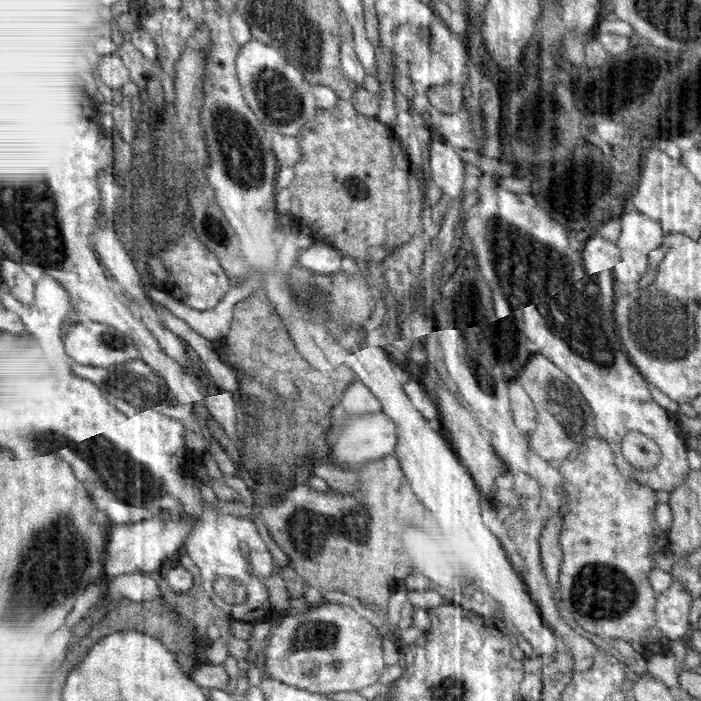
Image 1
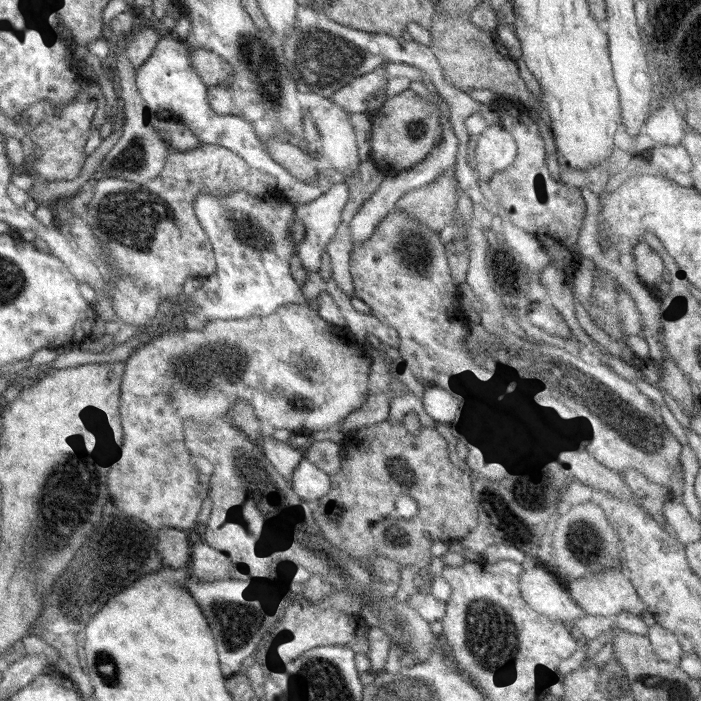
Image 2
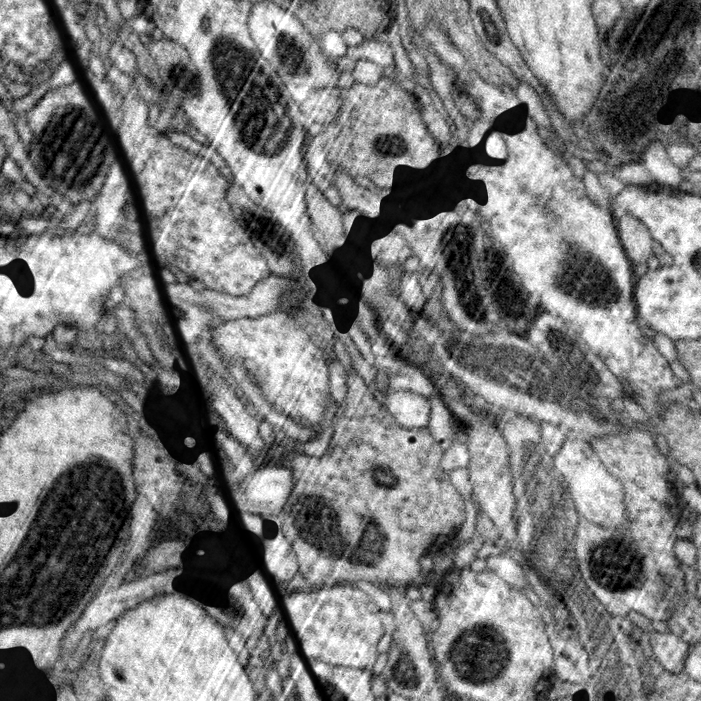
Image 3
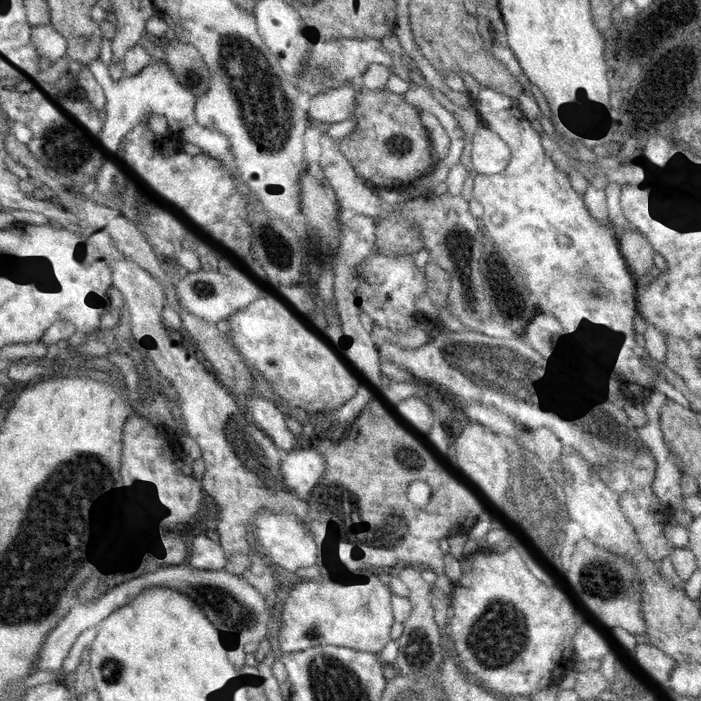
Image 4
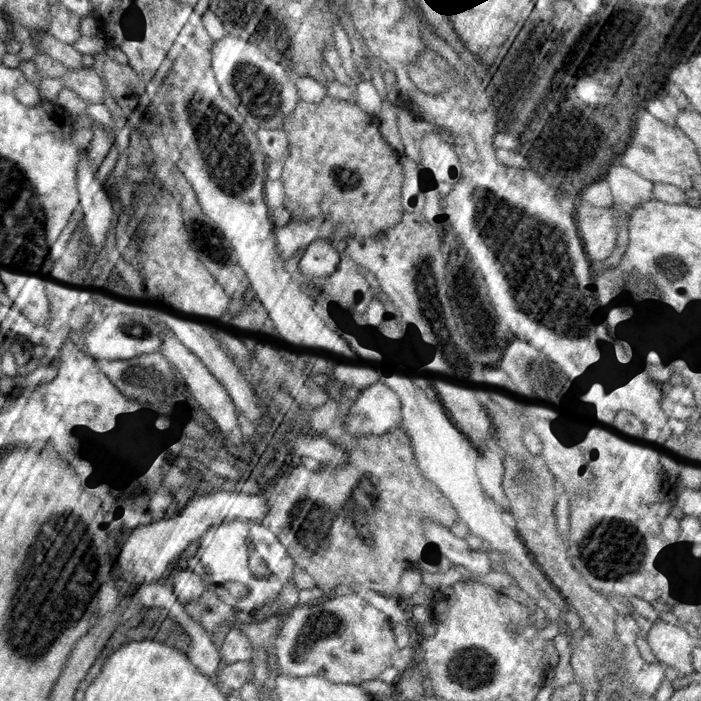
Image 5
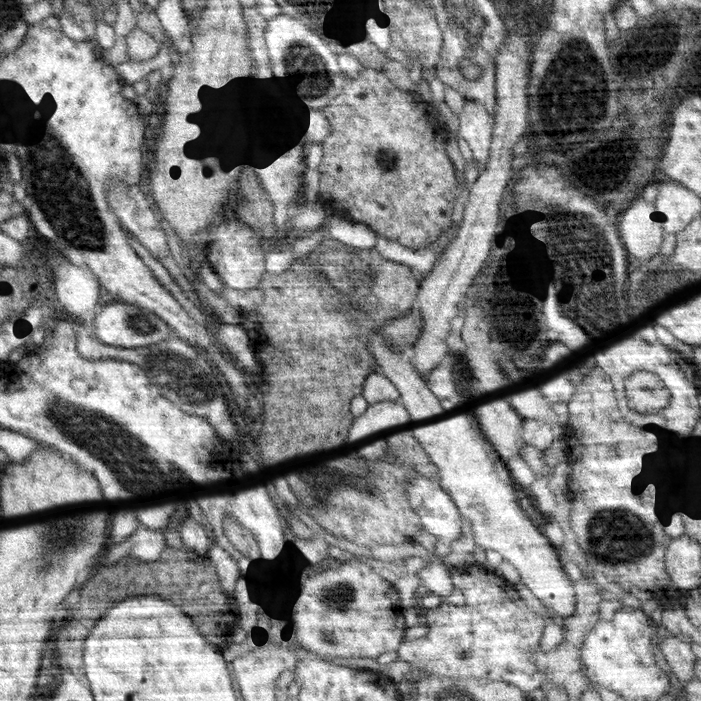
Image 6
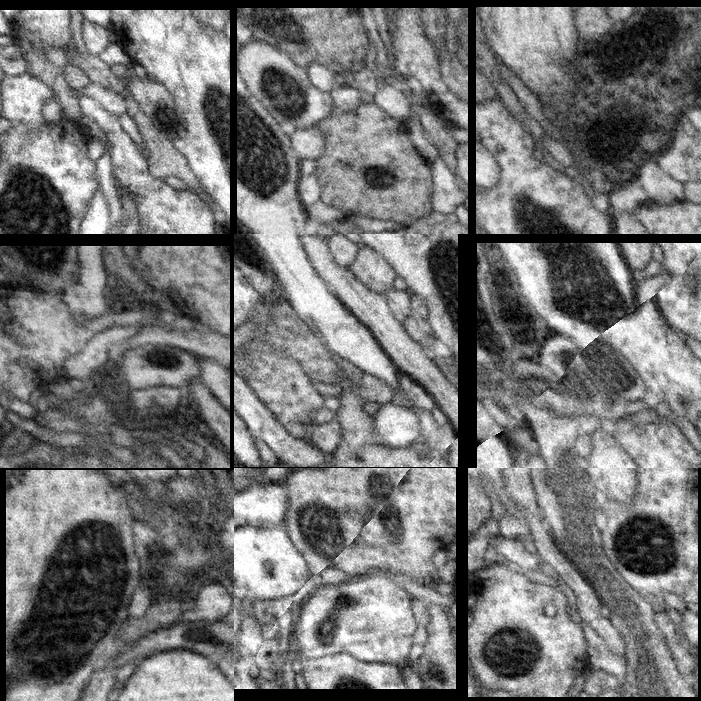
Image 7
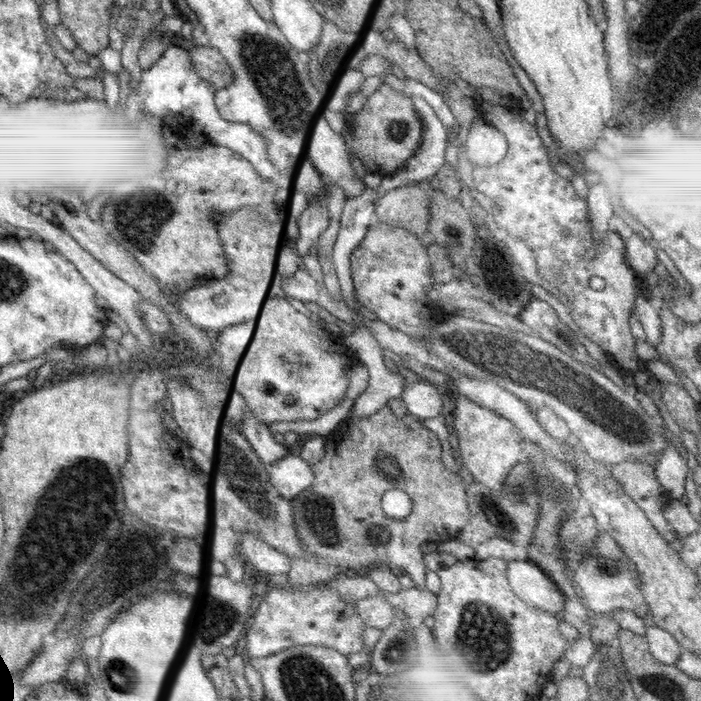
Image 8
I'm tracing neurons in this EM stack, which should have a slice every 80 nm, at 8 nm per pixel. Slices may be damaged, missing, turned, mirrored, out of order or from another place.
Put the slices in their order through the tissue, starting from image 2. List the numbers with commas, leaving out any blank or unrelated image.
2, 8, 4, 3, 7, 5, 1, 6

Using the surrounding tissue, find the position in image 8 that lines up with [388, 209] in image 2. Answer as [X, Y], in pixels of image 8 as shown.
[376, 205]

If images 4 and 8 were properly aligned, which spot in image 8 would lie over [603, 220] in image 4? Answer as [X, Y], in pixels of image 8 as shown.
[603, 212]

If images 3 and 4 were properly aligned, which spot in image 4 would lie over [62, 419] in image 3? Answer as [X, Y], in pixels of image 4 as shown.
[57, 418]

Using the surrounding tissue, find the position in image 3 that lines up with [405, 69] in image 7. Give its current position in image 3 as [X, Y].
[422, 42]

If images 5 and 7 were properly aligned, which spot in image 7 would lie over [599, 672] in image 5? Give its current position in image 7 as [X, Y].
[633, 662]

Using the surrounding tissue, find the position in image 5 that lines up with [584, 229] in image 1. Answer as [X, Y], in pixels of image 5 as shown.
[574, 195]

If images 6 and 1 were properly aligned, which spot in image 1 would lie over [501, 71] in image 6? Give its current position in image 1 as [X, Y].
[470, 104]

